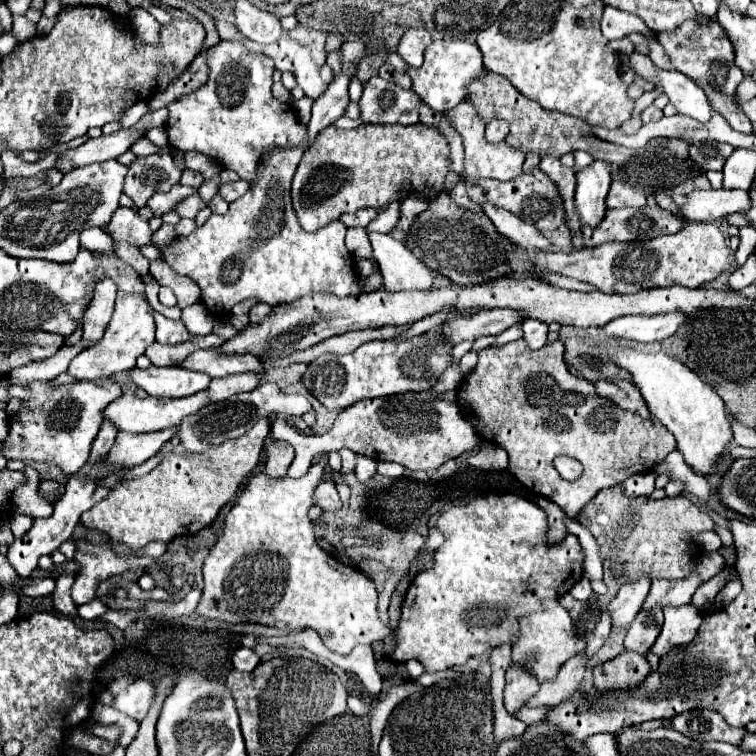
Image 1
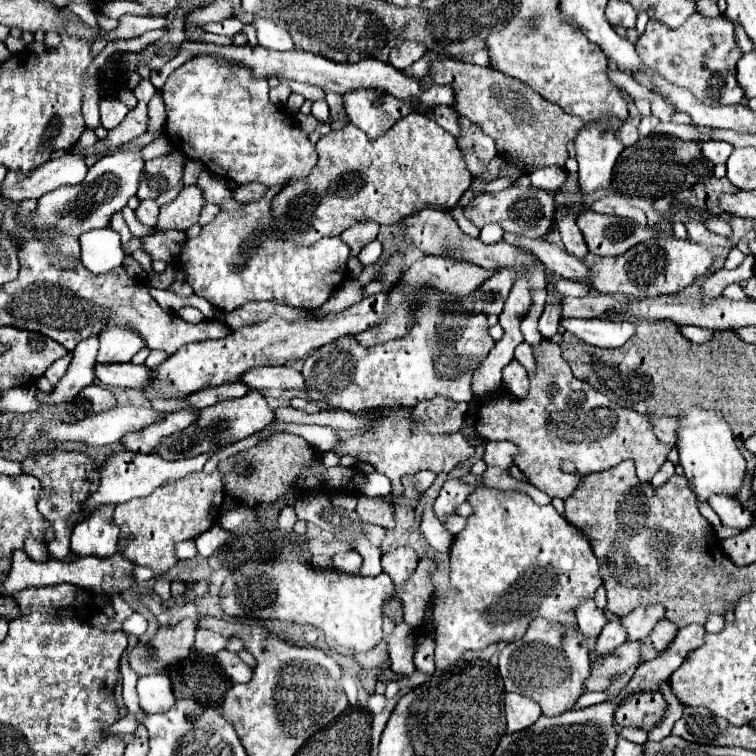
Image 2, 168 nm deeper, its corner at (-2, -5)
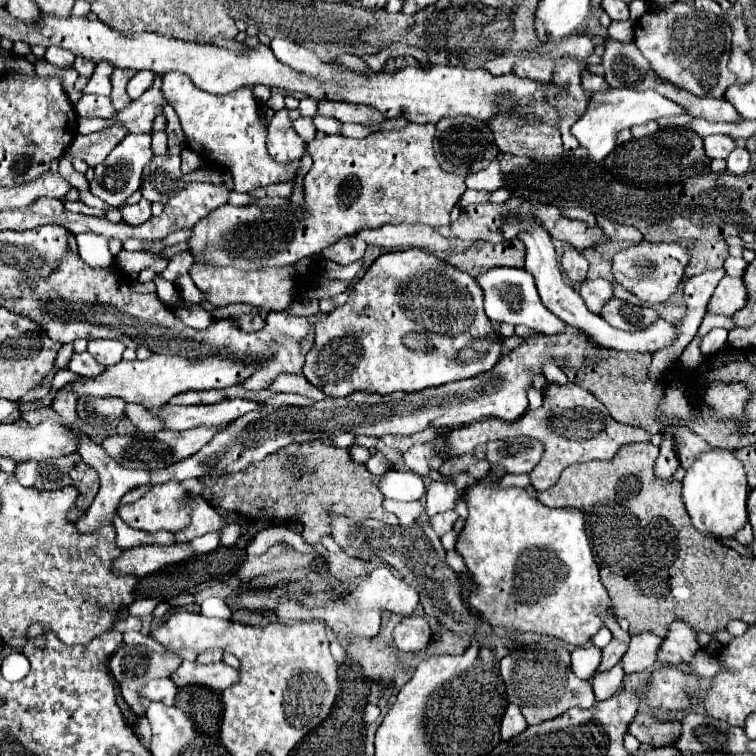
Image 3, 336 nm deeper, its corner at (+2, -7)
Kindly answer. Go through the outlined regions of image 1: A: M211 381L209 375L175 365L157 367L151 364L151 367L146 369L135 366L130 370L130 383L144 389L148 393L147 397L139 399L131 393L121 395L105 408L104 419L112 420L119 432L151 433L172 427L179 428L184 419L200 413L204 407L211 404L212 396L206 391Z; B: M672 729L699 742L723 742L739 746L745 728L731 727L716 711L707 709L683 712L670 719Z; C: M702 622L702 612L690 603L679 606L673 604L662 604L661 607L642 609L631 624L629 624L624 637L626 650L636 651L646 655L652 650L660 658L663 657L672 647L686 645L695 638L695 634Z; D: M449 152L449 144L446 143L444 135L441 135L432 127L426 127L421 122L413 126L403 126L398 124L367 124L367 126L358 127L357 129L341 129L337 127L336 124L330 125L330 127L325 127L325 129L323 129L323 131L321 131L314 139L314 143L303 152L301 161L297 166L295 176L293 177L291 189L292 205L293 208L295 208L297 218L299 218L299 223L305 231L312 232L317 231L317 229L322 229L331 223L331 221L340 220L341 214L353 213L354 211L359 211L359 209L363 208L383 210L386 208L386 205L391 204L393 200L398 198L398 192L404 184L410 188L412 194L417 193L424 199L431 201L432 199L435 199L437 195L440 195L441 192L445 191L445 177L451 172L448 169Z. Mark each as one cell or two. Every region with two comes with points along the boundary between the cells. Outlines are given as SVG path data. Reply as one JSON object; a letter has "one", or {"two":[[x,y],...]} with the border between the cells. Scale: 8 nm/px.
{"A":{"two":[[205,390],[198,390],[193,394],[175,398],[148,395]]},"B":"one","C":{"two":[[661,607],[663,622],[656,639],[650,647],[651,649]]},"D":"one"}

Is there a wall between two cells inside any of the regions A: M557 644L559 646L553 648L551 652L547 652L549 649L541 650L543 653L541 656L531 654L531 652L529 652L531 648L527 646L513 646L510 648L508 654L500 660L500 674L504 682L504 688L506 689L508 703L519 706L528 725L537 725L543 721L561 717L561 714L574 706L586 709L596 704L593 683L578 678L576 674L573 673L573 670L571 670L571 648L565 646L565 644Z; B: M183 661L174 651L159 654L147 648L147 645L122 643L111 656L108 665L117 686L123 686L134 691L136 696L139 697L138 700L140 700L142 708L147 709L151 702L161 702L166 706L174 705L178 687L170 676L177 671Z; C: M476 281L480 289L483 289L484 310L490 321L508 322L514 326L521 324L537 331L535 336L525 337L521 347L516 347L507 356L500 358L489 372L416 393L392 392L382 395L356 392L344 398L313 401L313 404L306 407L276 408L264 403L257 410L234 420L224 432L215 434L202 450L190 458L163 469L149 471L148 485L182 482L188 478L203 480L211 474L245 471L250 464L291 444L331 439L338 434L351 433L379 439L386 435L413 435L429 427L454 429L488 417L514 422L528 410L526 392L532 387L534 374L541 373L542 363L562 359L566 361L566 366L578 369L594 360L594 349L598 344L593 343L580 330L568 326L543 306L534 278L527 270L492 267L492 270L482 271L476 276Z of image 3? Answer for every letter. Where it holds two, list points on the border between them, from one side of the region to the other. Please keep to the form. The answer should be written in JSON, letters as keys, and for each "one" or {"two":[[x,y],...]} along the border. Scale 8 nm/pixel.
{"A":"one","B":{"two":[[170,677],[151,679],[139,689],[139,694],[150,702]]},"C":{"two":[[568,326],[565,330],[556,334],[546,335],[540,332],[537,333]]}}

